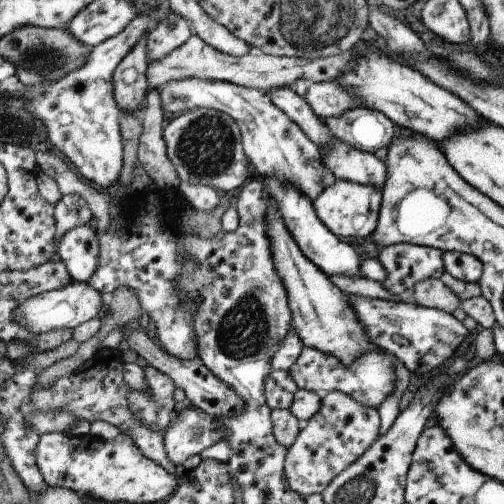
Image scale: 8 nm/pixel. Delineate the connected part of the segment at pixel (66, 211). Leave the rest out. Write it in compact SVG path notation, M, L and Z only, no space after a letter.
M77 193L65 195L56 204L57 255L63 237L74 228L89 225L93 218L89 203Z

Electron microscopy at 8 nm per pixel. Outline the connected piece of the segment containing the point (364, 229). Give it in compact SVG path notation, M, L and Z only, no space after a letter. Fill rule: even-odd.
M337 179L331 186L328 186L321 192L317 199L312 200L312 207L320 221L336 236L344 240L349 236L353 238L368 237L374 232L376 222L378 221L378 212L382 199L382 188L371 185L354 183Z

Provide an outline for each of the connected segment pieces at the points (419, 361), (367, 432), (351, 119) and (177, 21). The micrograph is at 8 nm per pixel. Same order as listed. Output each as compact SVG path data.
M347 296L368 341L377 345L381 351L401 360L413 377L427 374L439 368L445 360L449 360L468 333L464 324L457 321L451 313L422 307L413 302L401 303Z
M328 392L320 400L318 413L301 425L286 456L286 475L290 487L302 498L322 494L339 472L354 463L378 439L380 418L373 407L367 407L344 392Z
M359 106L343 111L334 118L321 119L333 137L351 144L353 148L366 153L374 153L378 148L387 146L391 137L398 132L399 126L381 111Z
M172 14L148 36L148 61L150 63L169 56L183 46L195 32L191 23L181 15Z

